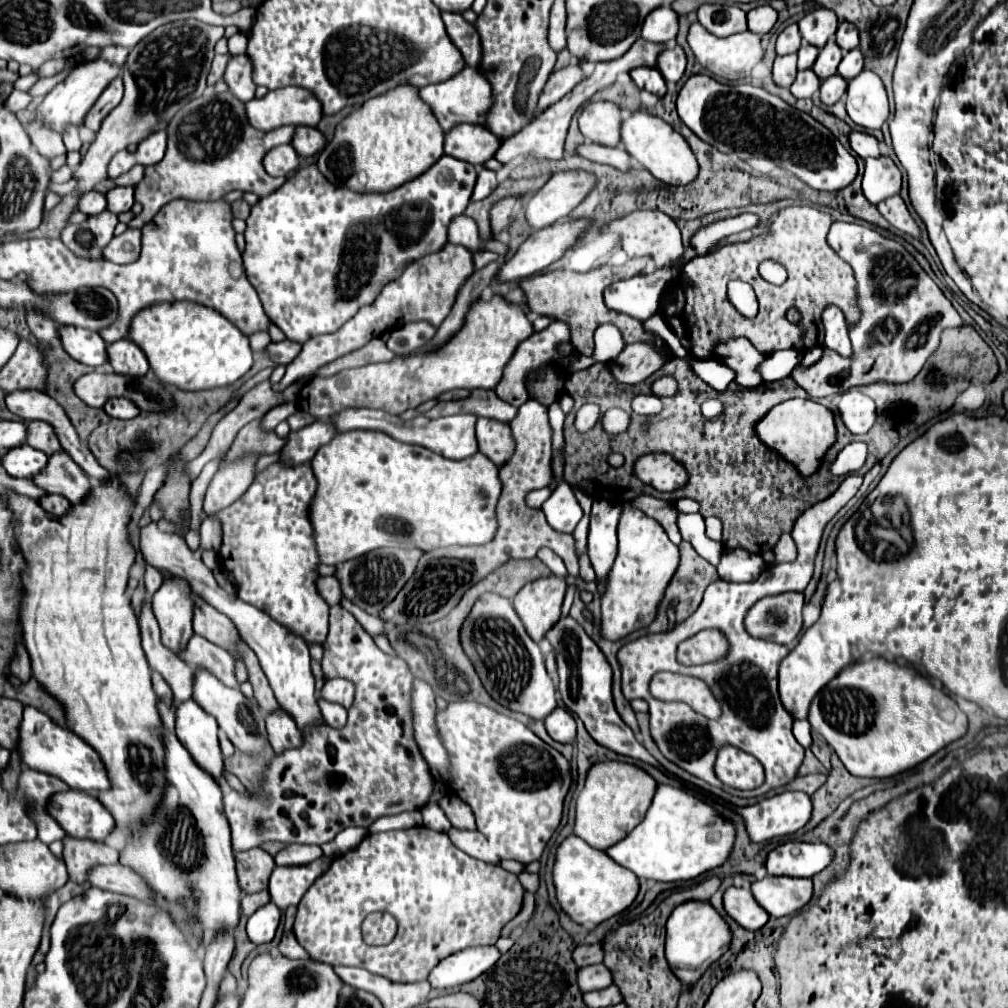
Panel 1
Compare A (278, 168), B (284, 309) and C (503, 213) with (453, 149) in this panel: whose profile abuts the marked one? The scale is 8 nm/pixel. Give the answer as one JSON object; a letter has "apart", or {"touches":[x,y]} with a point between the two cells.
{"A":"apart","B":{"touches":[461,159]},"C":"apart"}

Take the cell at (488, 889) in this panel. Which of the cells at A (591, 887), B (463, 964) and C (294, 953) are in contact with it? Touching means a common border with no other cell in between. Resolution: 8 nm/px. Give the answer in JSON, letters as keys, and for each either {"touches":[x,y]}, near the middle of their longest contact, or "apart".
{"A":"apart","B":{"touches":[454,953]},"C":{"touches":[297,939]}}

